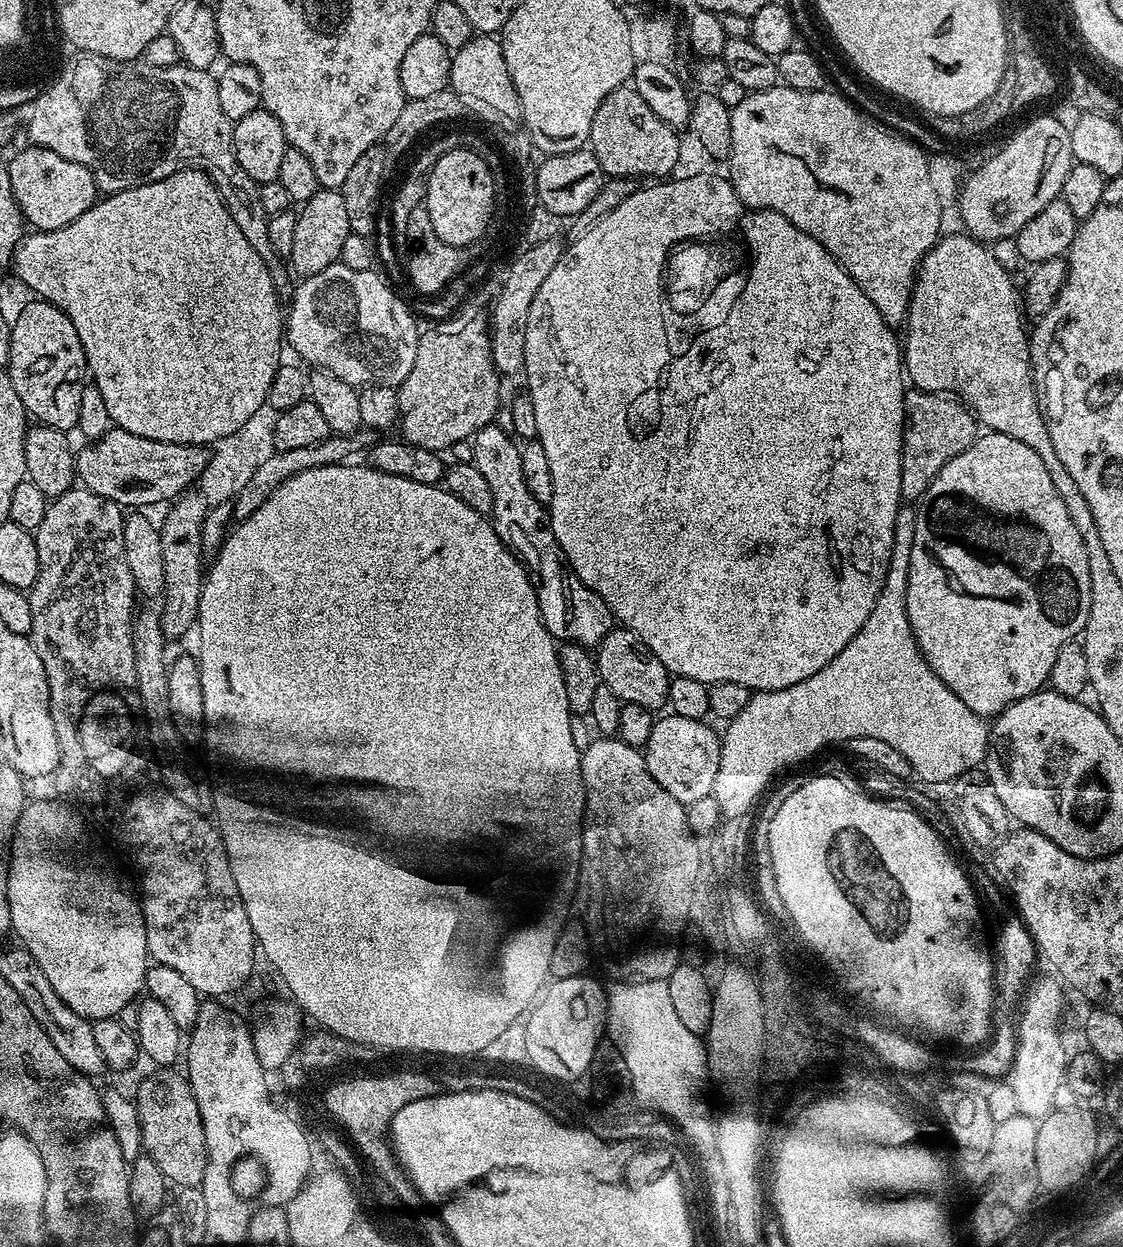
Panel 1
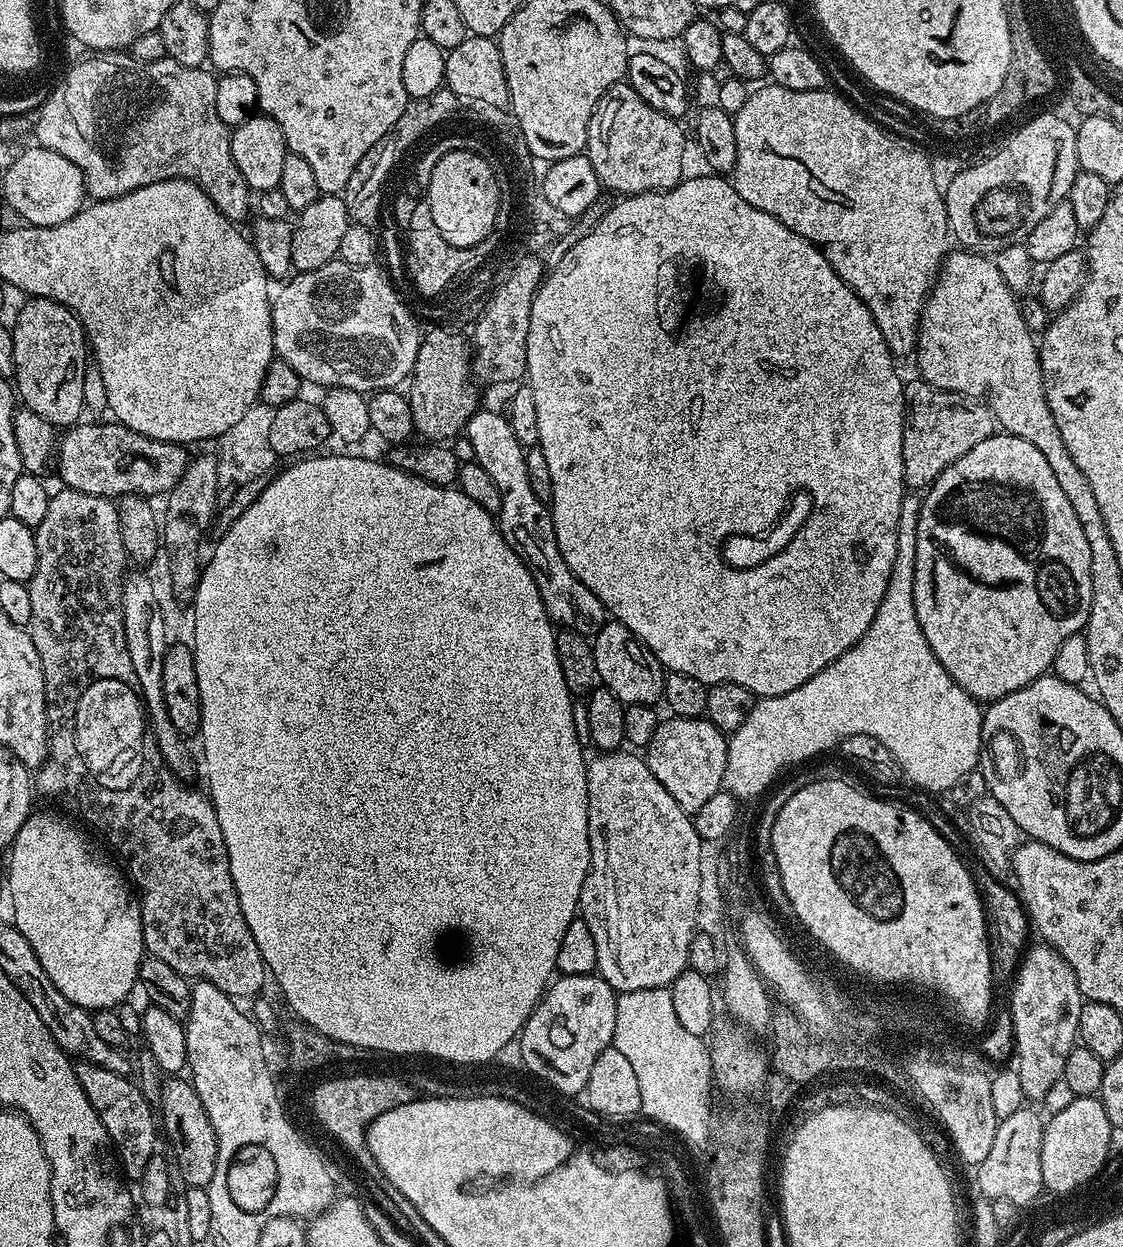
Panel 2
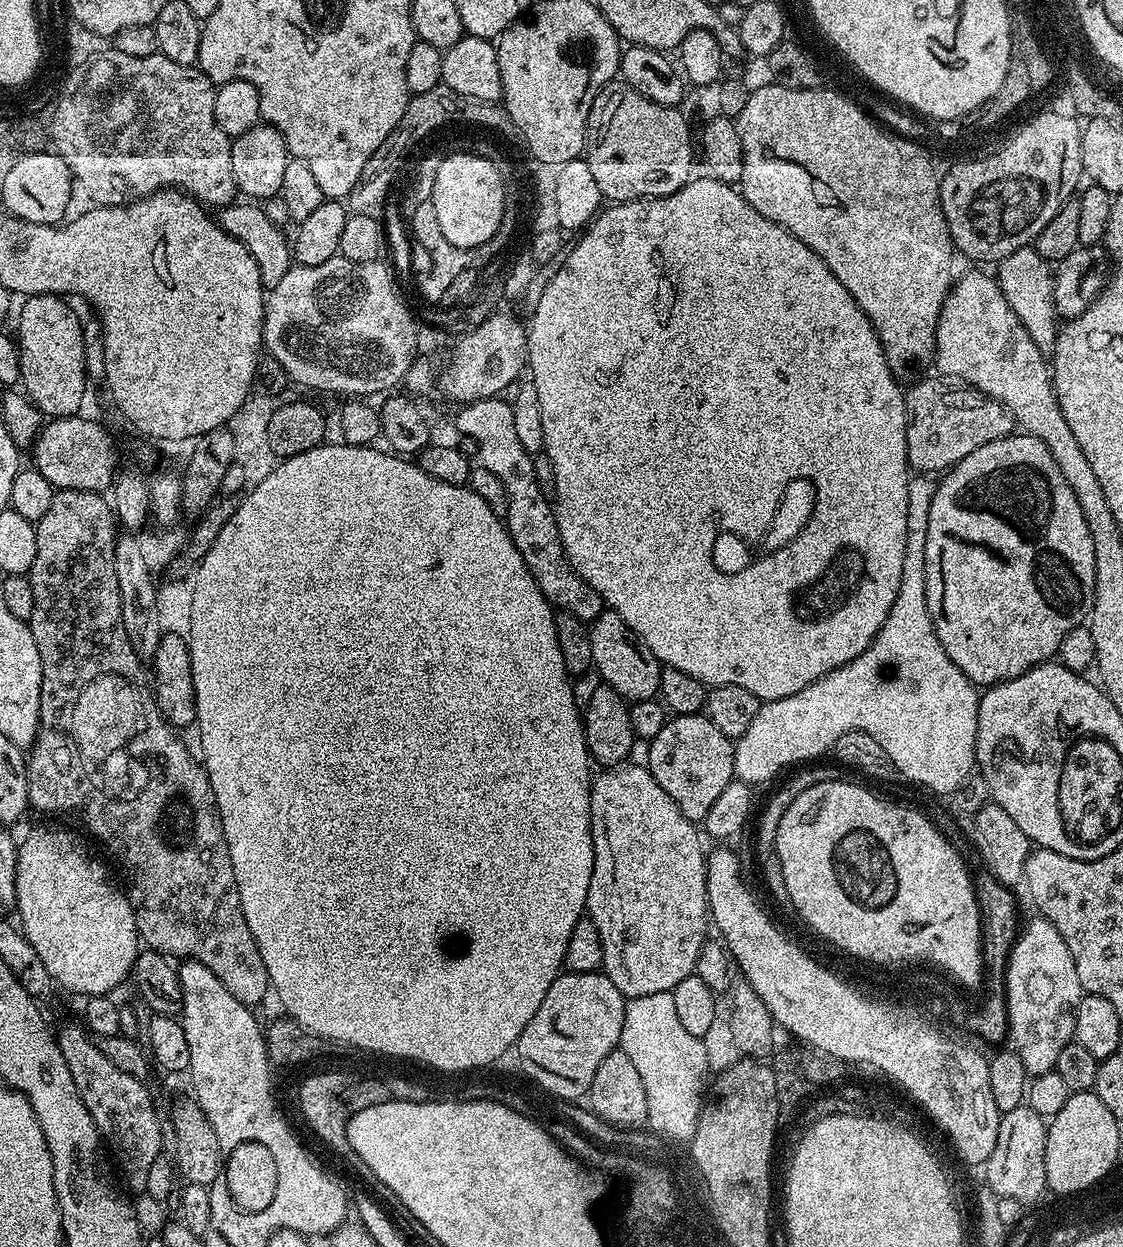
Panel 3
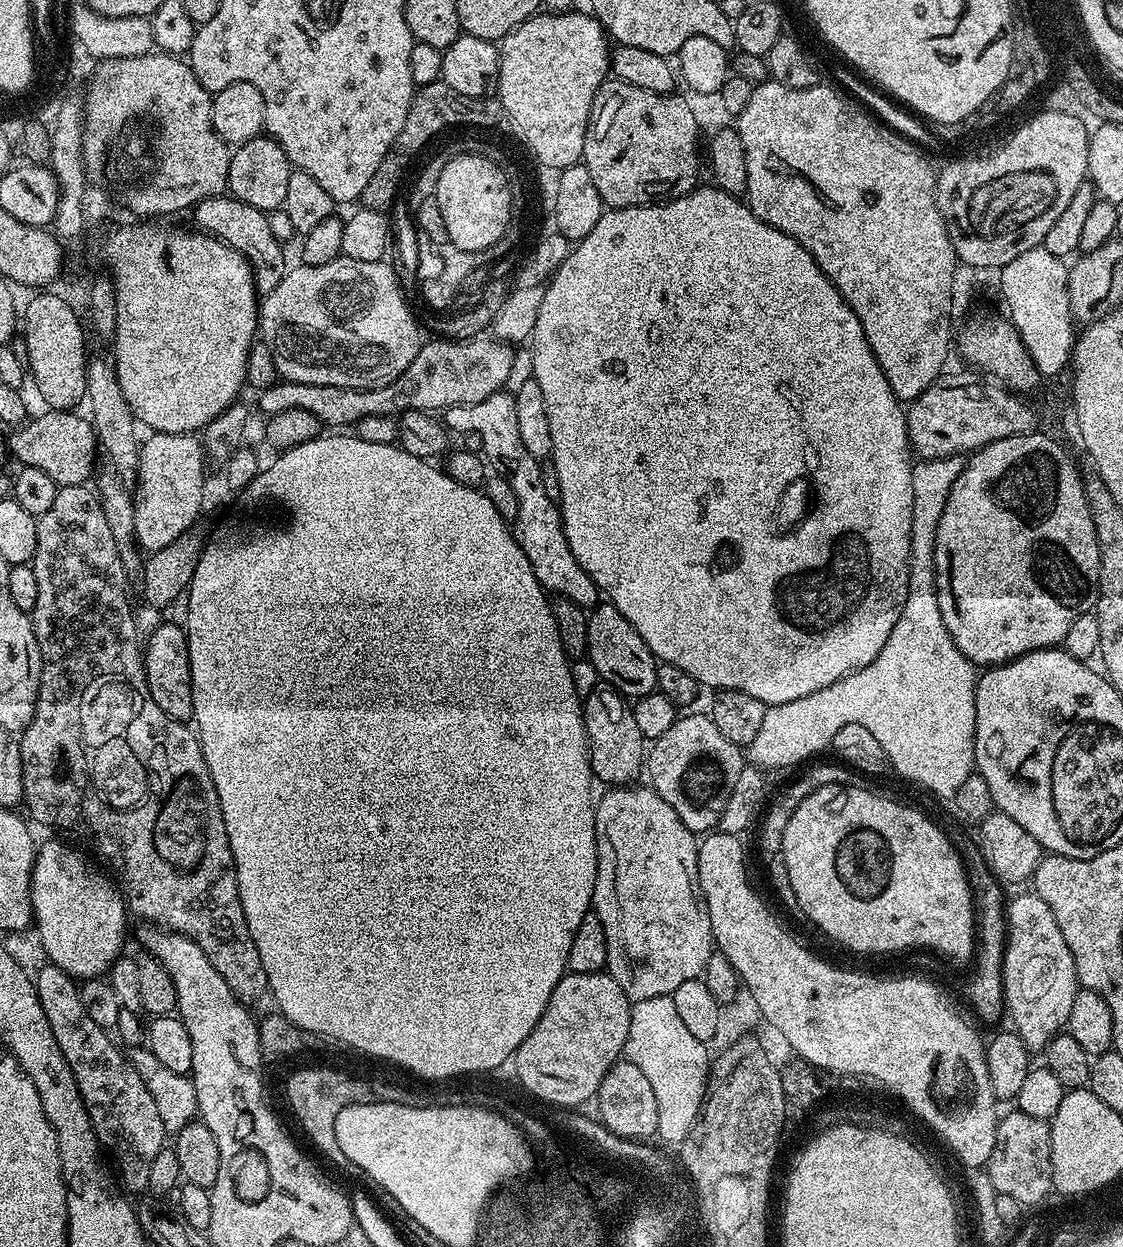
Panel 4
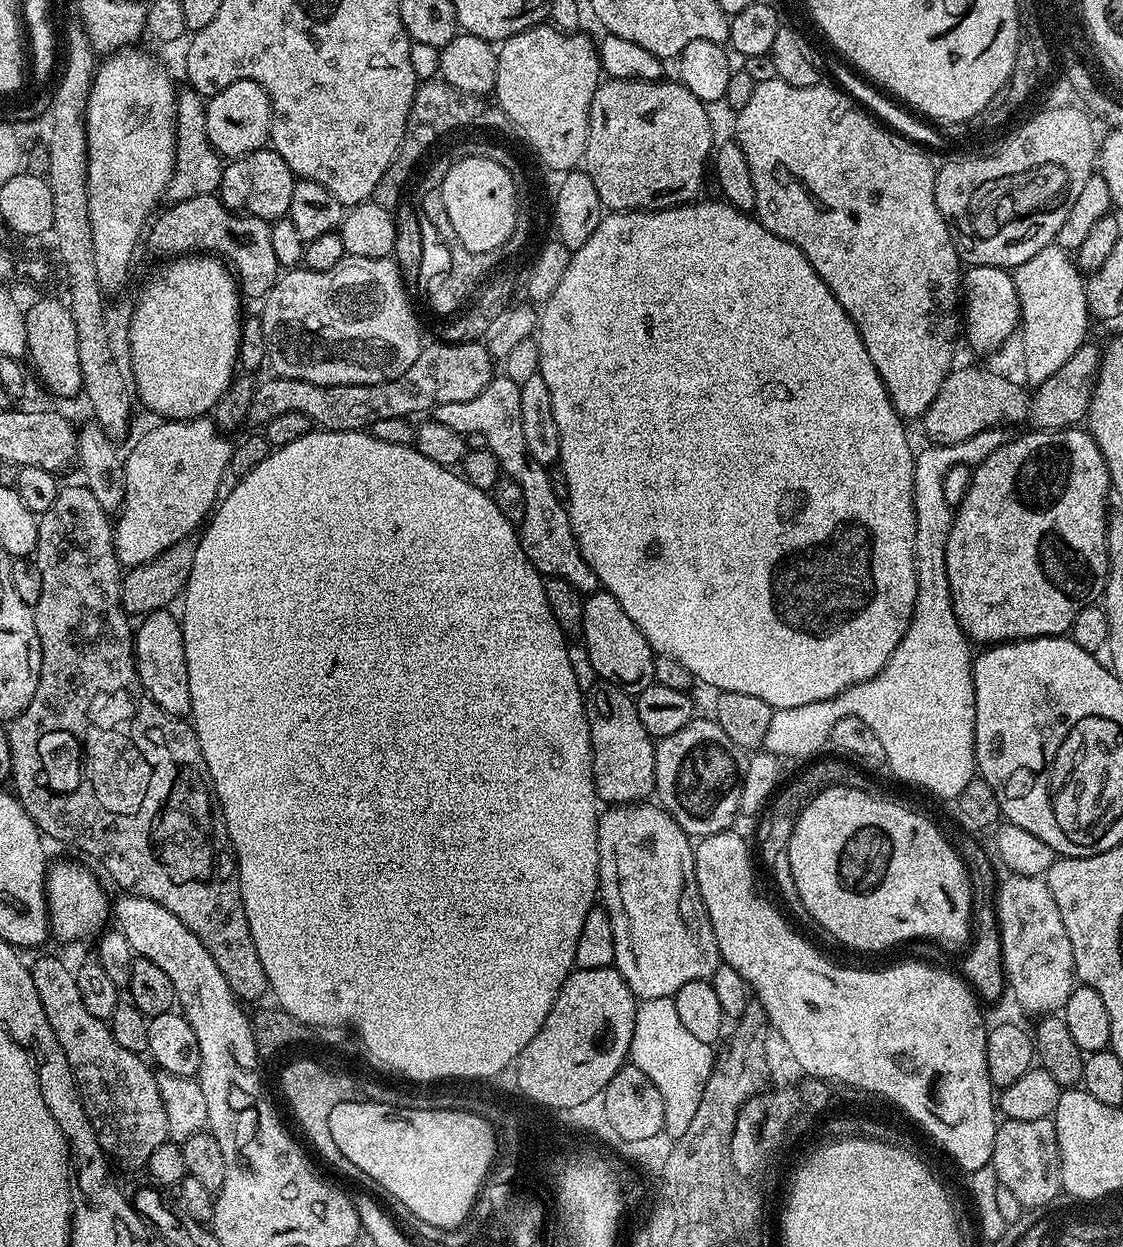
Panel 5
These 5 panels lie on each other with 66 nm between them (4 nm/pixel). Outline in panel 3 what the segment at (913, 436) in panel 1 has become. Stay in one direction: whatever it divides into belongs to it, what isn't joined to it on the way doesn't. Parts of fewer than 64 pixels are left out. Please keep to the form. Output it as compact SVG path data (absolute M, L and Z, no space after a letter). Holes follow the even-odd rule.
M940 378L924 379L917 379L904 393L904 405L908 415L906 454L909 469L920 474L943 474L962 458L966 458L966 454L974 454L974 450L978 450L978 446L986 446L986 442L994 442L1013 435L1012 416L997 400L987 399L967 386L953 386Z

